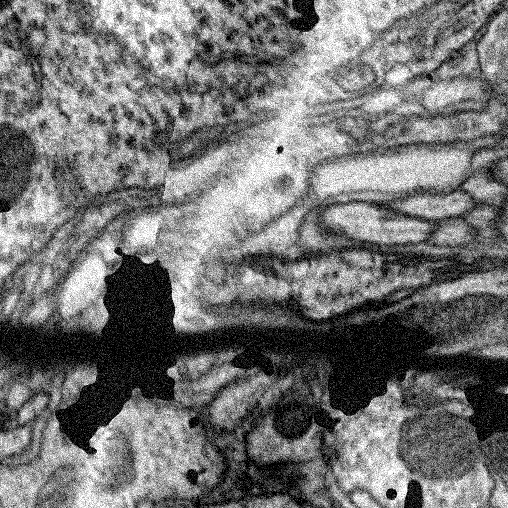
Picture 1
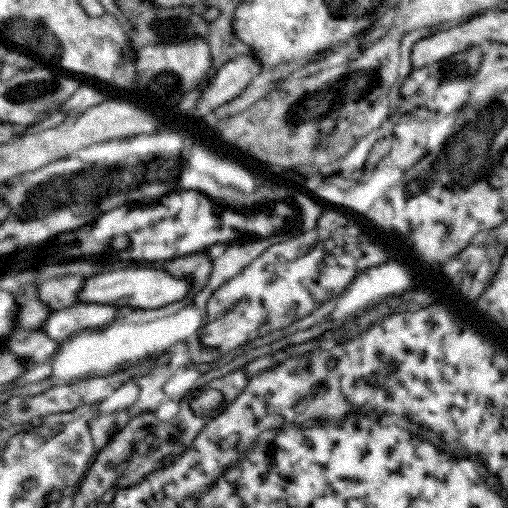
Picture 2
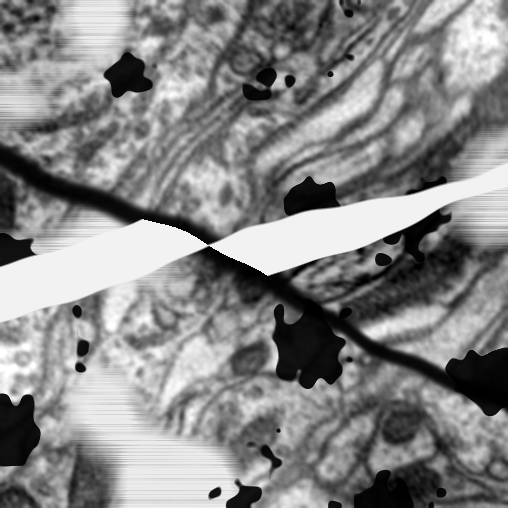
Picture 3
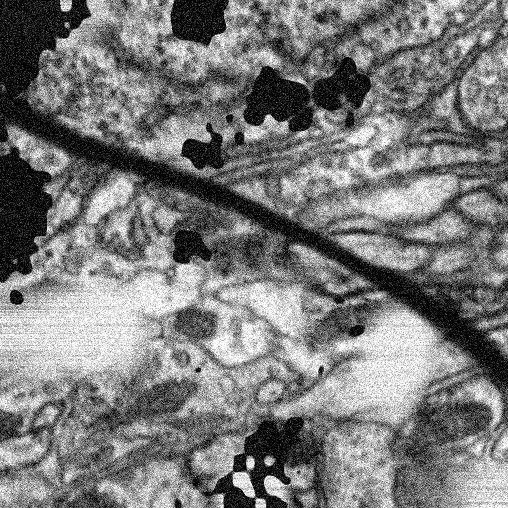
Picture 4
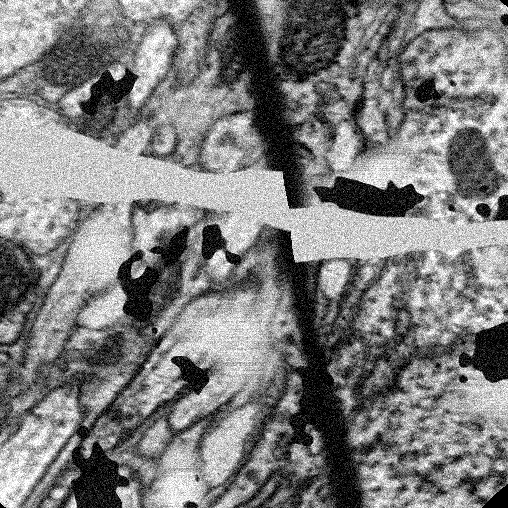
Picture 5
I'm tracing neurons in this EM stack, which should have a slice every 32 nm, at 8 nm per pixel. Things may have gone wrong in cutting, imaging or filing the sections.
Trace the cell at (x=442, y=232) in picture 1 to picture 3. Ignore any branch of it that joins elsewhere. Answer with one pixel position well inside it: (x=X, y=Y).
(x=403, y=134)

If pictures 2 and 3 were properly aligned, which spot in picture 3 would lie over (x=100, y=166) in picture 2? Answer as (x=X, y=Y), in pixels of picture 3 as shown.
(x=422, y=299)

